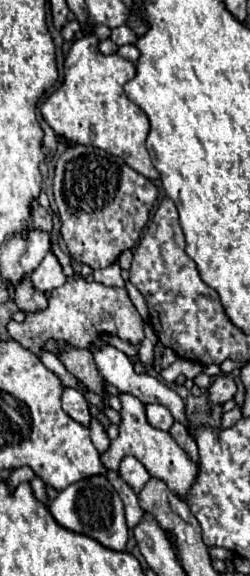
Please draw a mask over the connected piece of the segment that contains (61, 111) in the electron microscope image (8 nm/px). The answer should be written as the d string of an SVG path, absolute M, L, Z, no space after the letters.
M85 34L71 46L65 58L63 86L59 86L43 102L41 114L45 122L55 130L55 134L65 138L67 142L107 150L113 156L123 158L135 172L151 180L159 180L159 172L155 170L145 148L145 140L149 134L149 118L123 92L125 82L129 82L135 74L137 68L133 62L129 62L121 54L103 56L99 52L97 38Z

